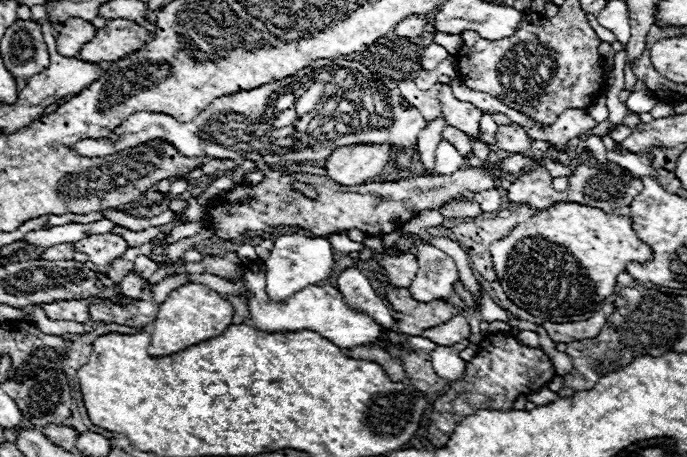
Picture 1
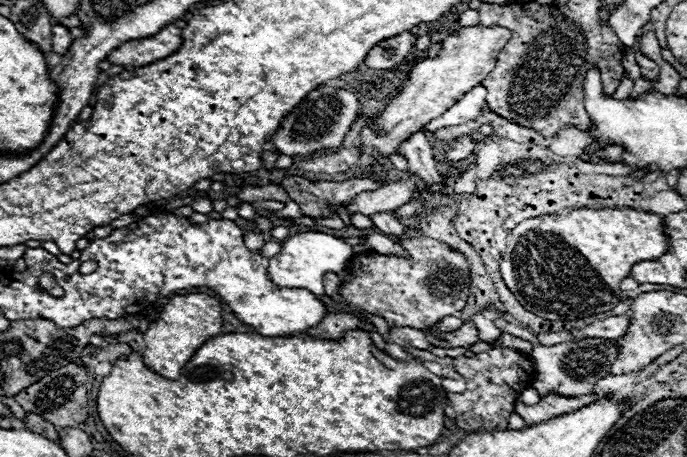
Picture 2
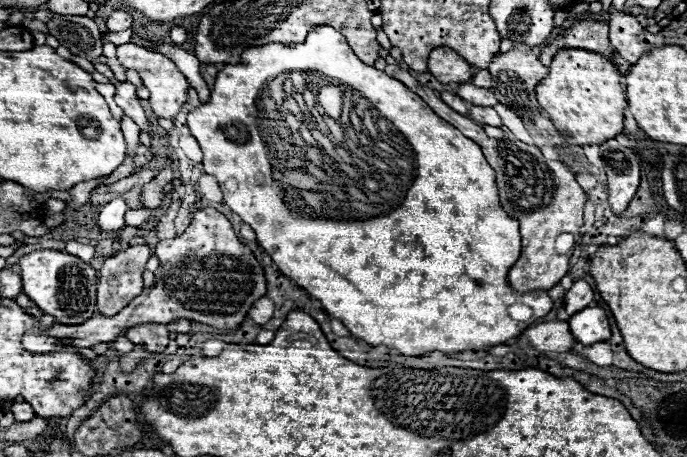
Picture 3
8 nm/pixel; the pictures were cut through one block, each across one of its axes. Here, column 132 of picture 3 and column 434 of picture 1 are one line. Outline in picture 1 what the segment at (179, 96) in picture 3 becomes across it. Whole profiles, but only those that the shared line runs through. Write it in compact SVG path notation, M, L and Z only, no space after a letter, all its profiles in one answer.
M430 44L430 46L424 50L420 64L422 64L424 70L434 70L442 61L442 57L448 57L448 52L441 46L438 46L438 44Z

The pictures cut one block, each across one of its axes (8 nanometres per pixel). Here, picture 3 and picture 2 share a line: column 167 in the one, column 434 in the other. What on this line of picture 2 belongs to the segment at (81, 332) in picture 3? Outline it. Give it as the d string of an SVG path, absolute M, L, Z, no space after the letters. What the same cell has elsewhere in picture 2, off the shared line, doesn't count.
M426 236L398 238L396 242L410 252L410 260L376 252L352 256L348 268L354 272L354 278L340 286L338 298L348 306L382 316L388 326L428 328L444 316L460 312L466 306L470 292L470 270L464 256L448 244Z

